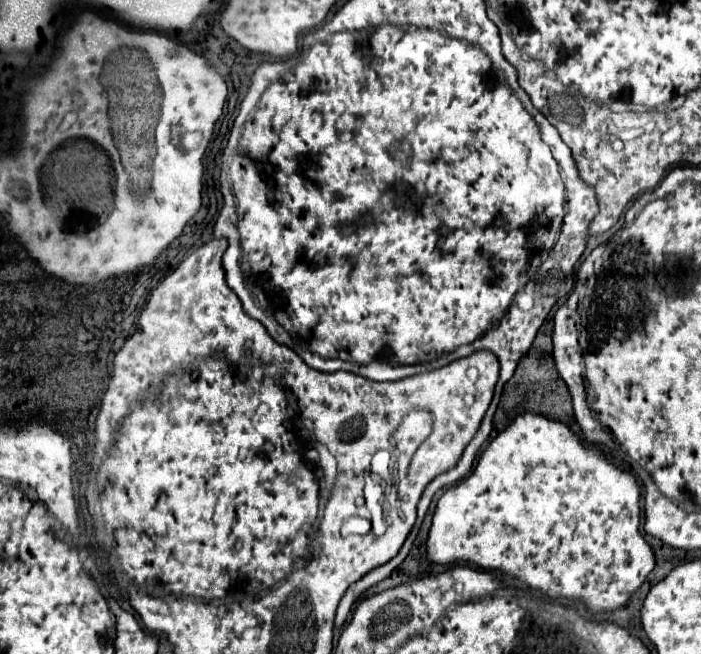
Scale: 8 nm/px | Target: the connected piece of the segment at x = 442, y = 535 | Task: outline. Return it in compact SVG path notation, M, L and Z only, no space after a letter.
M521 413L521 415L517 415L513 419L513 423L505 431L501 431L487 445L487 449L479 457L479 463L475 465L473 473L467 479L463 479L461 483L457 483L455 487L447 489L441 495L441 499L437 501L437 509L435 509L435 515L433 515L433 525L431 525L429 539L427 539L427 555L435 563L469 561L469 563L475 563L477 567L493 569L493 571L497 567L519 567L517 575L519 575L521 581L525 581L533 589L543 591L545 595L553 597L553 599L563 597L563 599L571 599L571 601L583 601L585 607L589 611L593 611L593 613L613 611L613 609L619 609L621 605L627 603L627 599L641 587L645 577L655 567L653 551L647 545L647 541L643 539L643 535L639 533L639 525L641 525L639 495L641 495L641 491L639 491L639 485L637 485L635 477L631 473L627 473L627 471L615 469L609 461L605 461L605 455L600 446L581 443L579 437L575 433L571 433L571 429L565 423L557 423L553 419L547 419L547 417L535 415L535 413Z

